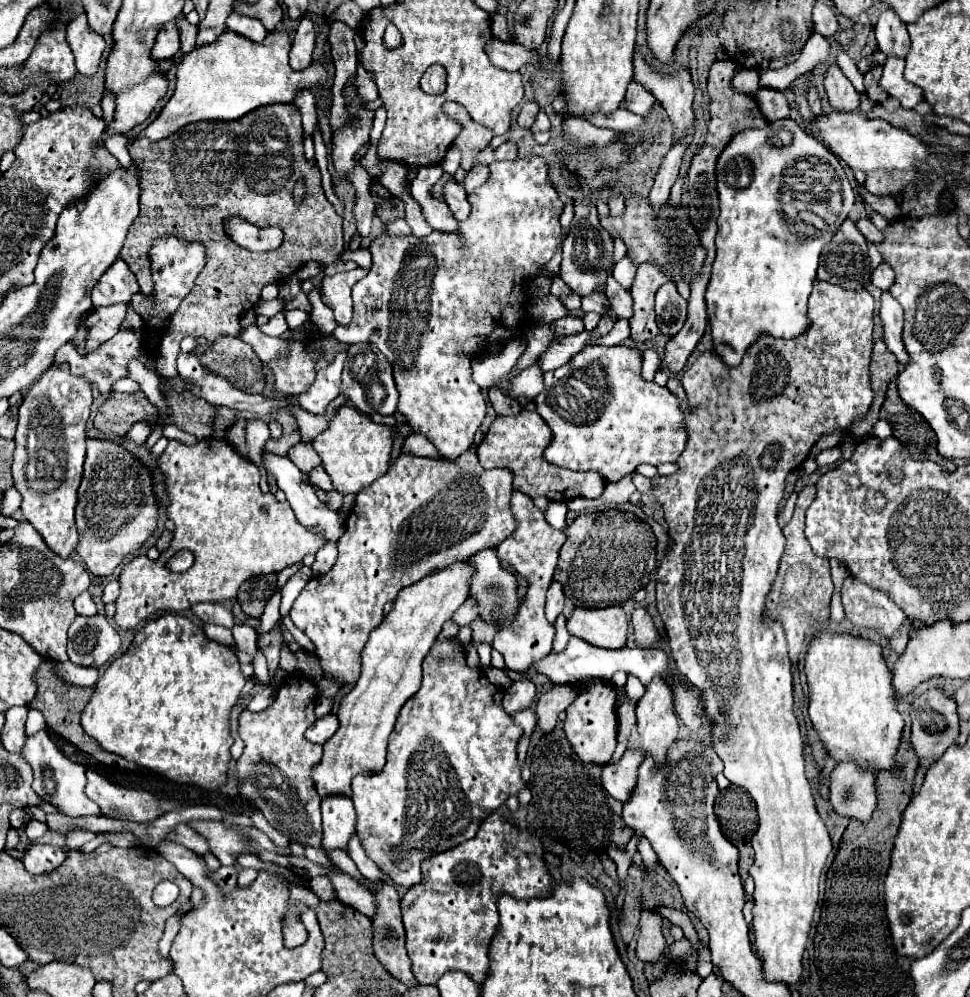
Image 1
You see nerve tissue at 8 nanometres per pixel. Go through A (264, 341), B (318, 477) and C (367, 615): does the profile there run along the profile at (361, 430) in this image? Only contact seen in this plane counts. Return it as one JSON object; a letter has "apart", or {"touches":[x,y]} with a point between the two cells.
{"A":"apart","B":{"touches":[328,475]},"C":{"touches":[374,480]}}

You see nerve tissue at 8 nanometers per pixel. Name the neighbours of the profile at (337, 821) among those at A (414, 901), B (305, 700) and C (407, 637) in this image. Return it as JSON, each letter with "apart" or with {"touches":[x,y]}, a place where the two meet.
{"A":"apart","B":{"touches":[322,825]},"C":{"touches":[335,795]}}

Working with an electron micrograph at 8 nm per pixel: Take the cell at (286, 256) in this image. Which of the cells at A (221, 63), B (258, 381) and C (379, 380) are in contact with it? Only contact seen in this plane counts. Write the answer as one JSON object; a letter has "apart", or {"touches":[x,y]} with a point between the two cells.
{"A":{"touches":[223,119]},"B":{"touches":[215,341]},"C":"apart"}

